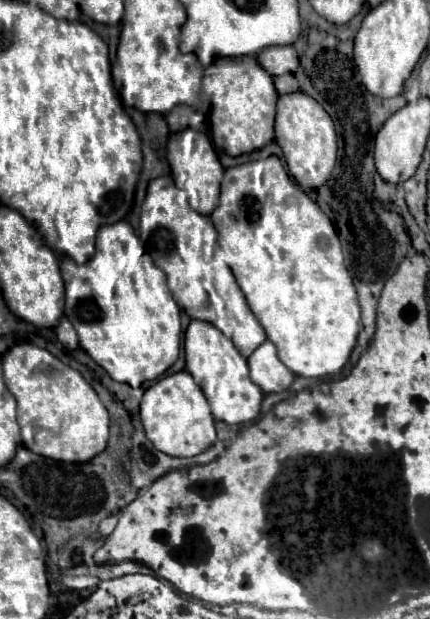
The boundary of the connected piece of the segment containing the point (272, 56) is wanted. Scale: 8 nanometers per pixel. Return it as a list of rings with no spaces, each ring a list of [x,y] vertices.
[[[273,45],[265,47],[257,55],[261,67],[269,71],[269,75],[283,75],[283,73],[295,73],[299,67],[299,57],[293,45]]]

